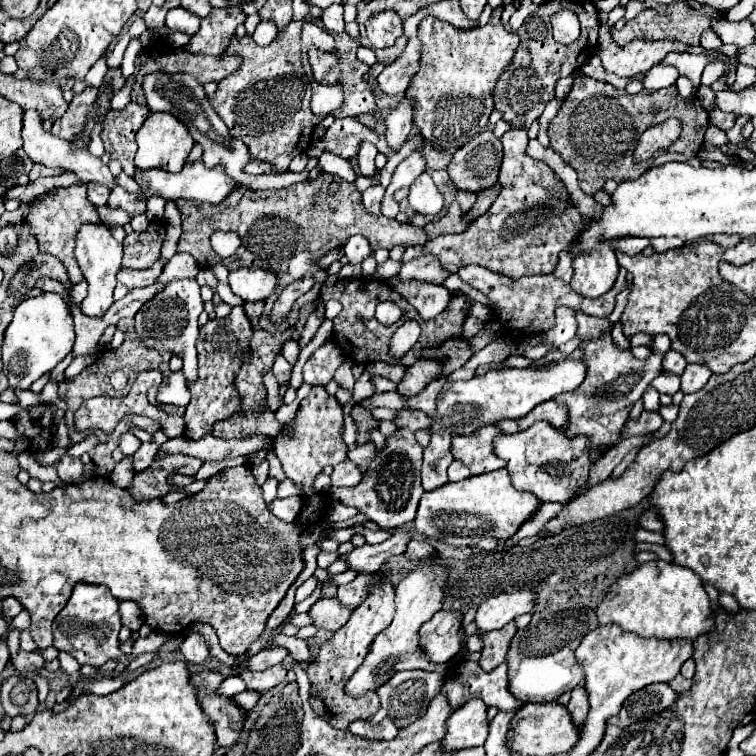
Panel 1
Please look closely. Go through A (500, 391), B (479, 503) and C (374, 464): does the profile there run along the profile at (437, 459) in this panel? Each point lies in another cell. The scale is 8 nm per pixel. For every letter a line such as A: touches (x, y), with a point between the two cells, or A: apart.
A: touches (443, 429)
B: touches (437, 487)
C: touches (419, 471)

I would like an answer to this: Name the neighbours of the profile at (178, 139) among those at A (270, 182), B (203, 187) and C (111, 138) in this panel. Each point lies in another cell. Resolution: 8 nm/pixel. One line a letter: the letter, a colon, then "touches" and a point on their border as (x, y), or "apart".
A: touches (177, 119)
B: touches (163, 169)
C: touches (136, 141)

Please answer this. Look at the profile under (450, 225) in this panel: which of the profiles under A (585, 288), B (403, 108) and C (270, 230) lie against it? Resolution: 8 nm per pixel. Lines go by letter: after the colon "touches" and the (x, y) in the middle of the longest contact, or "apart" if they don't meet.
A: apart
B: apart
C: touches (425, 233)

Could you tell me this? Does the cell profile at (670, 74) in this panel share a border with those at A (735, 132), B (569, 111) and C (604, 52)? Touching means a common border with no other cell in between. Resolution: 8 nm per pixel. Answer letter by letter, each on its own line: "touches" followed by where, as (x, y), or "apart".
A: apart
B: touches (657, 89)
C: touches (651, 67)

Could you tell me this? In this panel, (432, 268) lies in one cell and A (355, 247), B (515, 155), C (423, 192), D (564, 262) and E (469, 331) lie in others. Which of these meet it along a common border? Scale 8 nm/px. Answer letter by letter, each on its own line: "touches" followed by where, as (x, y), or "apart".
A: apart
B: touches (422, 255)
C: apart
D: apart
E: apart

